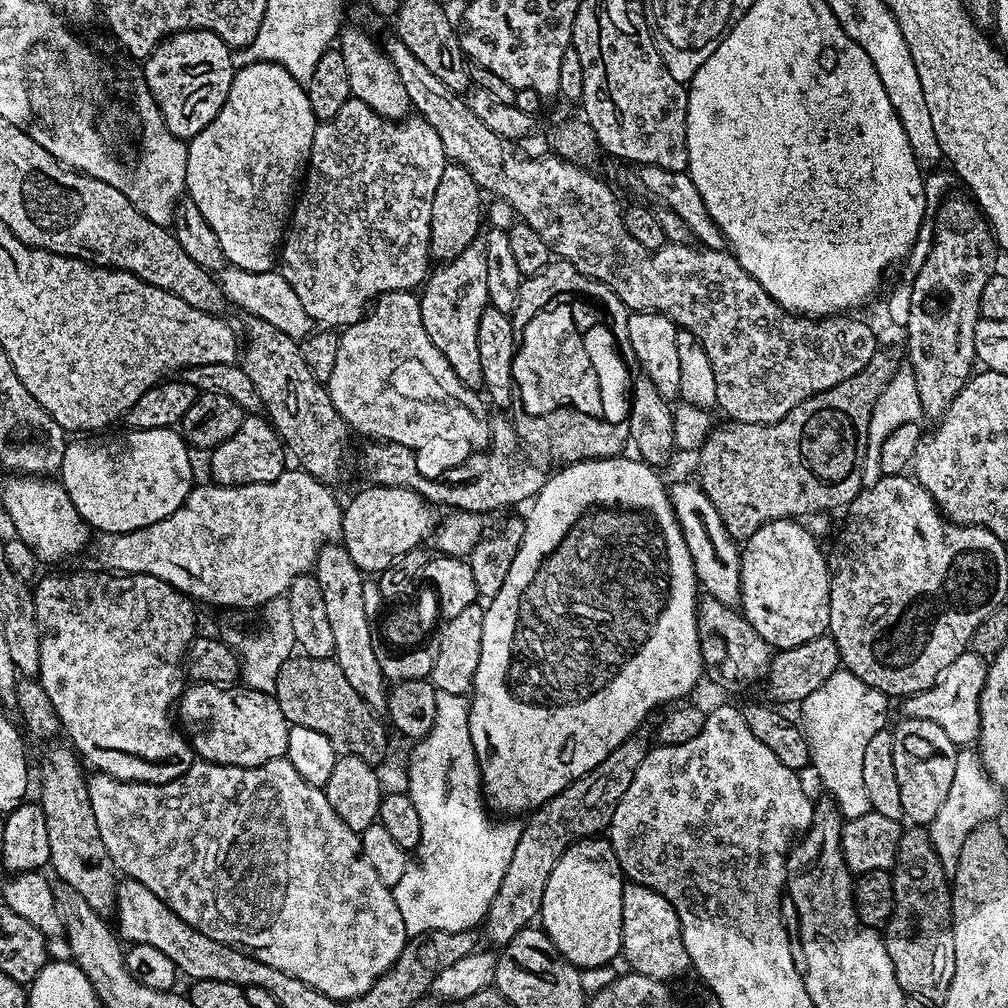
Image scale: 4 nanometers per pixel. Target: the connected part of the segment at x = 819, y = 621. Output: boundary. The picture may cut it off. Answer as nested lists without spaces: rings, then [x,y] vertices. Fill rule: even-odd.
[[[799,519],[771,520],[763,524],[753,536],[743,541],[740,554],[740,603],[742,614],[758,630],[758,634],[773,649],[802,646],[810,638],[818,638],[828,631],[830,618],[830,586],[828,585],[828,562],[820,553],[817,537],[812,535]]]

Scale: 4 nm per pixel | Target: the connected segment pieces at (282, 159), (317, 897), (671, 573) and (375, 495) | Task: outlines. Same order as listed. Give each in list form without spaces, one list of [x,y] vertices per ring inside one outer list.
[[[266,59],[235,69],[230,94],[226,102],[222,102],[222,110],[218,110],[210,126],[187,141],[184,183],[187,199],[196,203],[198,210],[202,210],[202,218],[210,222],[210,230],[218,234],[218,246],[222,246],[224,259],[231,267],[273,271],[298,196],[298,177],[307,169],[308,159],[312,157],[317,123],[318,117],[310,110],[307,87],[295,80],[279,62]]]
[[[287,758],[271,760],[253,768],[211,764],[208,760],[200,760],[193,762],[178,778],[165,784],[115,780],[101,772],[89,775],[87,781],[90,806],[94,806],[94,818],[98,822],[98,834],[102,834],[102,842],[106,842],[110,858],[127,879],[142,882],[142,886],[158,894],[158,898],[162,898],[162,902],[166,902],[166,906],[170,906],[170,910],[174,910],[182,922],[194,926],[194,930],[206,934],[206,938],[214,938],[218,942],[226,942],[258,954],[266,966],[275,966],[277,970],[286,970],[286,974],[294,974],[294,978],[302,978],[306,986],[314,986],[314,990],[326,994],[331,1000],[347,1002],[366,994],[366,990],[374,986],[378,977],[390,970],[410,939],[391,888],[385,886],[370,862],[366,862],[360,845],[360,833],[350,830],[350,826],[346,826],[346,822],[334,814],[334,806],[330,806],[323,788],[316,788],[306,782],[306,778],[294,770]]]
[[[604,456],[601,460],[587,458],[576,463],[565,463],[559,470],[545,479],[542,490],[531,501],[532,509],[526,512],[522,542],[514,562],[510,562],[510,574],[502,582],[502,590],[487,601],[482,622],[482,658],[478,658],[478,670],[468,705],[470,742],[474,742],[474,754],[480,767],[480,783],[487,803],[500,814],[531,813],[554,798],[566,786],[582,778],[610,750],[633,735],[636,728],[659,704],[679,701],[705,675],[704,659],[700,653],[696,605],[698,603],[698,581],[686,538],[676,521],[668,488],[660,481],[655,467],[639,458],[628,456]]]
[[[386,485],[364,486],[364,489],[353,498],[349,504],[343,505],[344,530],[342,543],[344,549],[354,558],[354,566],[358,566],[365,574],[379,574],[394,563],[402,554],[421,547],[424,539],[431,537],[438,516],[435,516],[433,505],[423,500],[414,490],[404,488],[391,488]]]

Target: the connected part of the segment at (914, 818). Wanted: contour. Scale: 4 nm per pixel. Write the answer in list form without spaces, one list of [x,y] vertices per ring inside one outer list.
[[[903,717],[891,729],[894,759],[894,774],[897,775],[898,790],[905,819],[916,826],[932,823],[940,806],[944,804],[952,785],[958,746],[951,742],[942,727],[926,719]]]

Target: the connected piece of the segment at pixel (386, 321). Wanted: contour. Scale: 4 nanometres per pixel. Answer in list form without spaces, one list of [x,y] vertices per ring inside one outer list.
[[[415,291],[387,292],[376,297],[364,317],[343,329],[339,338],[338,358],[326,387],[334,410],[338,410],[353,433],[373,436],[371,439],[376,442],[401,443],[412,448],[428,480],[458,466],[474,450],[489,447],[490,412],[484,409],[485,401],[477,389],[458,382],[458,374],[450,370],[450,362],[430,342],[430,334],[422,326],[420,297]]]

